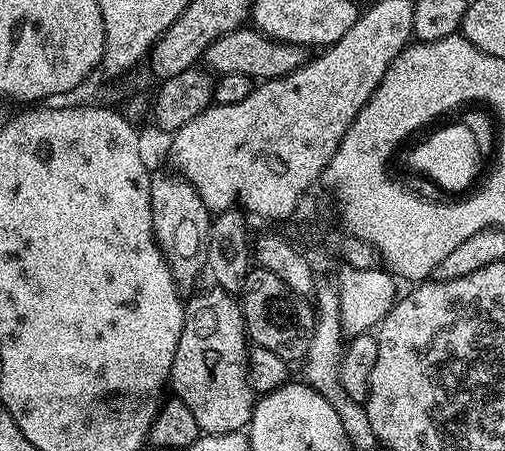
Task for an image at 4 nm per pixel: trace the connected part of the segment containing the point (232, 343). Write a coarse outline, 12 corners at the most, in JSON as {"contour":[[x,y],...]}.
{"contour":[[211,288],[185,303],[169,385],[202,434],[245,431],[239,299]]}

